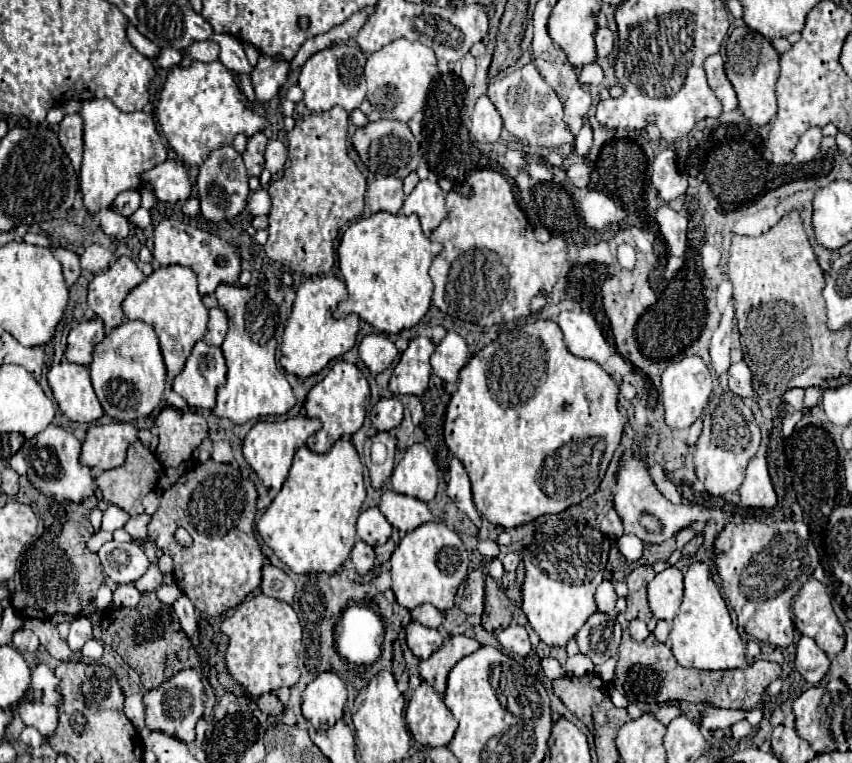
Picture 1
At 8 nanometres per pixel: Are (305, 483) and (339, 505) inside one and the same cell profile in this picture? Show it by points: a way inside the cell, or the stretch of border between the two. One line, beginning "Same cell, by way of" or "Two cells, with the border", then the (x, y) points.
Same cell, by way of (321, 499)

